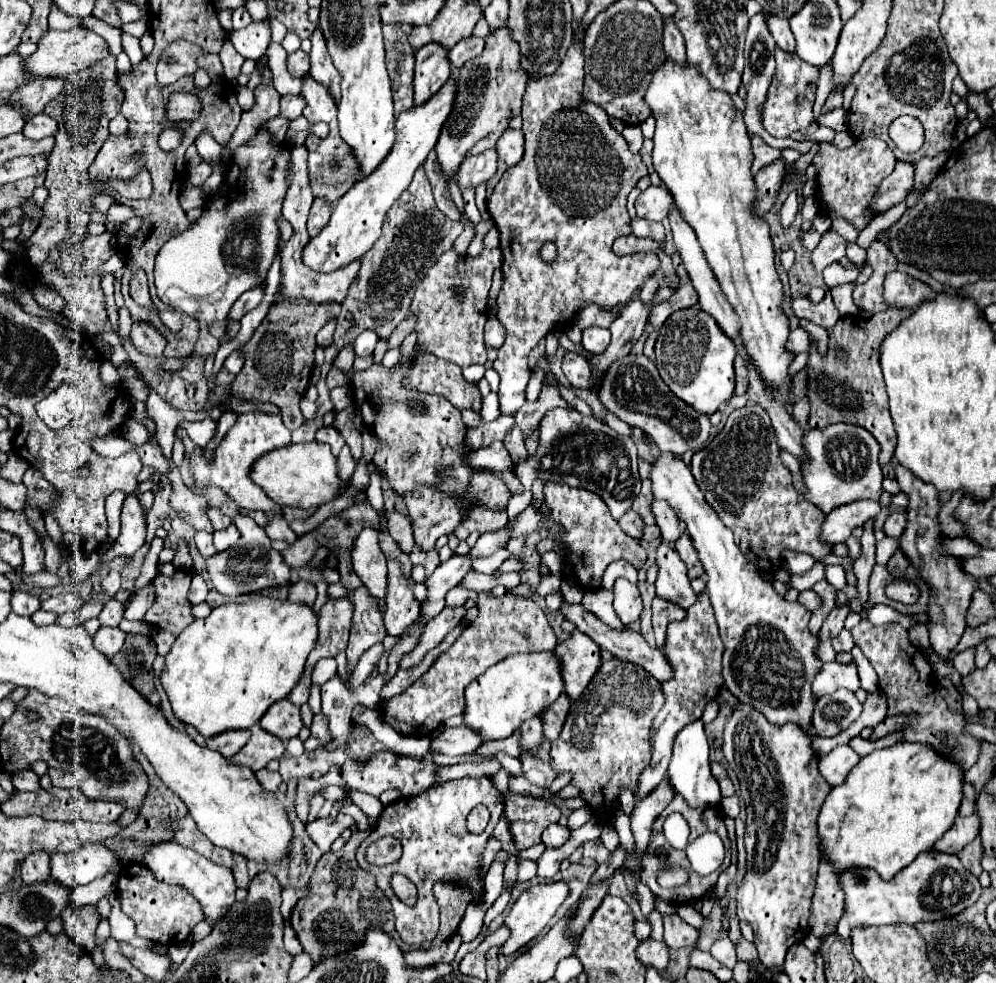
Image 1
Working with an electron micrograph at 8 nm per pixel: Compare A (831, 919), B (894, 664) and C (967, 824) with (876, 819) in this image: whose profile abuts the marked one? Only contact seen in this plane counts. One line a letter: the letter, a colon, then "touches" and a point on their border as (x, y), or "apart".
A: touches (832, 864)
B: touches (937, 750)
C: touches (945, 832)

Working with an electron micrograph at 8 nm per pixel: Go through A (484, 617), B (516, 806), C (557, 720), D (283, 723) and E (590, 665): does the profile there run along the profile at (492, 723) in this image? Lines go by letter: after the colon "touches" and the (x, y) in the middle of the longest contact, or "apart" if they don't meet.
A: touches (495, 664)
B: apart
C: touches (552, 704)
D: apart
E: touches (561, 669)

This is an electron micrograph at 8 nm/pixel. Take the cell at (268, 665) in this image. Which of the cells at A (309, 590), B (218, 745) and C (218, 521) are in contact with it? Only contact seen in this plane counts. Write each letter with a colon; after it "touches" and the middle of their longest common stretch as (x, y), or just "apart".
A: touches (300, 600)
B: touches (214, 734)
C: apart

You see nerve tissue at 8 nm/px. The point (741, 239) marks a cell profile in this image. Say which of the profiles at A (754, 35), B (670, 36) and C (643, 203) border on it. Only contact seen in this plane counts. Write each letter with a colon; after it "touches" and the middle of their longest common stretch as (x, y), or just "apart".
A: touches (745, 124)
B: touches (676, 62)
C: touches (671, 194)

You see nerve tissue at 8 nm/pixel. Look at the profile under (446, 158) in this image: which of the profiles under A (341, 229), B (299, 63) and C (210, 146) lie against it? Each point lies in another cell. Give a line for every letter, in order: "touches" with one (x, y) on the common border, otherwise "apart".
A: touches (449, 113)
B: apart
C: apart

